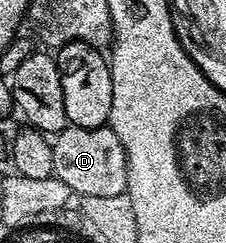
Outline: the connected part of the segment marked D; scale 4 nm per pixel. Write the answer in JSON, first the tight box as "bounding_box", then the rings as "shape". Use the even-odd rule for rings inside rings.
{"bounding_box":[52,127,129,197],"shape":[[[67,127],[56,133],[52,141],[55,154],[53,175],[67,182],[70,193],[78,197],[114,197],[123,195],[129,186],[129,167],[123,142],[115,135],[112,128],[75,128]]]}

